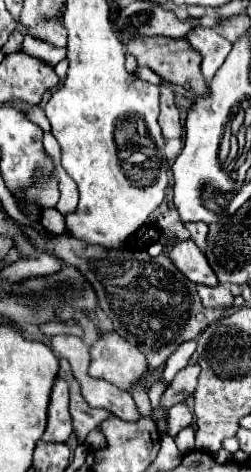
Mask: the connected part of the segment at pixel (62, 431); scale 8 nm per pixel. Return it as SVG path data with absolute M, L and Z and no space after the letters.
M63 379L55 381L53 401L49 405L49 421L43 433L43 441L65 443L73 433L73 421L69 413L69 387Z

